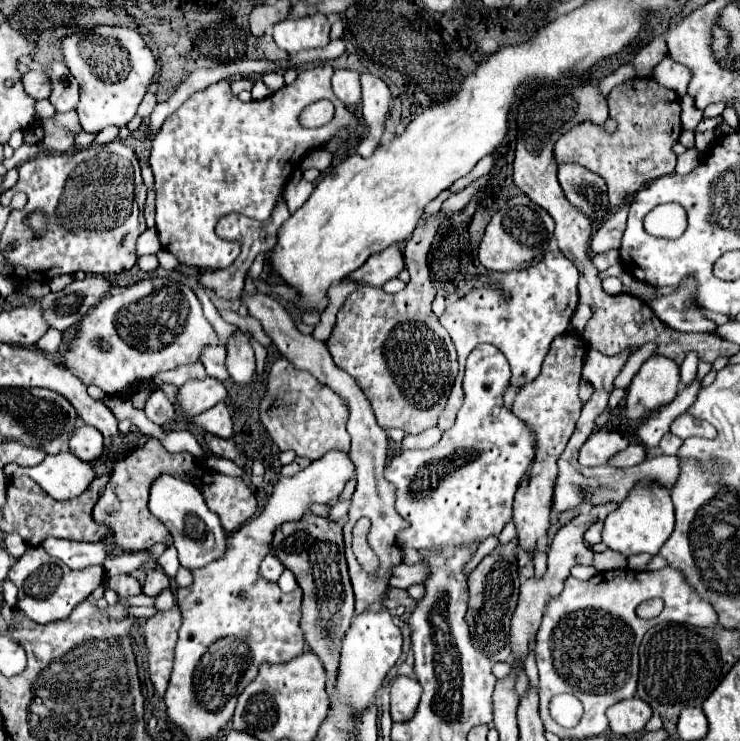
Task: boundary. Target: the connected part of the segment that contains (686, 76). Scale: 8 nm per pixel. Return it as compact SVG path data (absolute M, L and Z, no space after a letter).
M665 57L657 65L653 79L657 83L663 83L665 87L671 87L673 91L677 91L683 97L687 93L687 85L689 85L689 79L691 79L691 71L685 65L675 63L671 57Z

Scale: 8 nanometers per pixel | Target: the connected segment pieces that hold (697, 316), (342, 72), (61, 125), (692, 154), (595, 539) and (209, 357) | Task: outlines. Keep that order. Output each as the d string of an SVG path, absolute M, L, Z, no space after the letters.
M685 279L675 293L655 297L647 301L653 313L671 329L683 333L715 333L717 323L707 319L701 311L703 307L695 301L697 285L693 279Z
M339 69L333 75L333 91L345 105L357 105L361 101L359 73L349 69Z
M57 113L51 119L41 121L45 137L43 137L43 149L47 153L69 153L73 149L73 139L81 131L77 113Z
M691 147L691 149L687 149L683 155L677 157L675 173L685 175L685 173L689 173L691 169L695 169L699 163L701 163L701 161L699 161L699 149L697 149L697 147Z
M601 521L593 523L593 525L585 531L585 543L587 543L587 545L601 543L601 529L603 529L603 523L601 523Z
M219 345L219 347L207 347L207 351L203 351L201 363L205 365L205 369L207 369L207 373L211 377L215 377L215 379L219 379L223 383L233 383L229 371L225 367L225 357L227 357L227 351L225 351L223 345Z

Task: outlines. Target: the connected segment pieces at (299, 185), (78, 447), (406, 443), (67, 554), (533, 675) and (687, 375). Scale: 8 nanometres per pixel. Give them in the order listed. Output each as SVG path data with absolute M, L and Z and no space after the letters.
M303 177L299 181L293 181L291 185L287 185L287 189L285 189L285 201L287 201L289 213L295 213L309 199L311 191L313 191L313 183L309 183Z
M91 425L75 429L75 435L69 439L69 451L81 461L93 461L103 453L103 435Z
M434 426L419 433L419 435L405 435L403 443L401 443L401 451L405 449L429 449L435 443L439 443L443 431L439 431L439 427Z
M49 537L41 545L49 555L61 559L71 569L83 569L87 565L103 565L103 561L107 559L107 545L103 543L81 543Z
M531 641L531 649L529 649L529 653L527 653L527 661L525 661L525 673L527 673L527 677L529 677L529 683L535 683L535 687L537 687L537 665L535 665L535 653L533 653L533 649L535 649L535 641Z
M689 353L681 365L681 383L683 385L689 385L693 379L695 379L695 373L697 373L697 363L699 363L699 357L695 353Z

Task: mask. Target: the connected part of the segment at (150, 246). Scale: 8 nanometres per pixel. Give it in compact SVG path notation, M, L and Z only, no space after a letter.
M147 229L139 241L137 241L137 253L139 255L147 255L147 253L157 253L157 231L155 229Z

